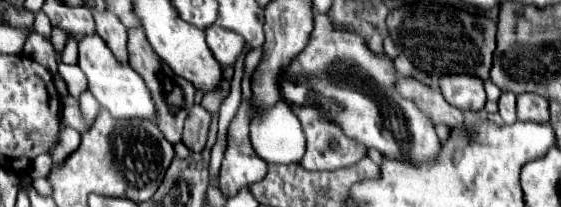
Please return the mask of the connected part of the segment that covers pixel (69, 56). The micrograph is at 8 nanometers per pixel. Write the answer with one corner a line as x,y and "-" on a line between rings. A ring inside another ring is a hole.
71,36
63,54
61,54
61,62
65,64
77,64
77,40

